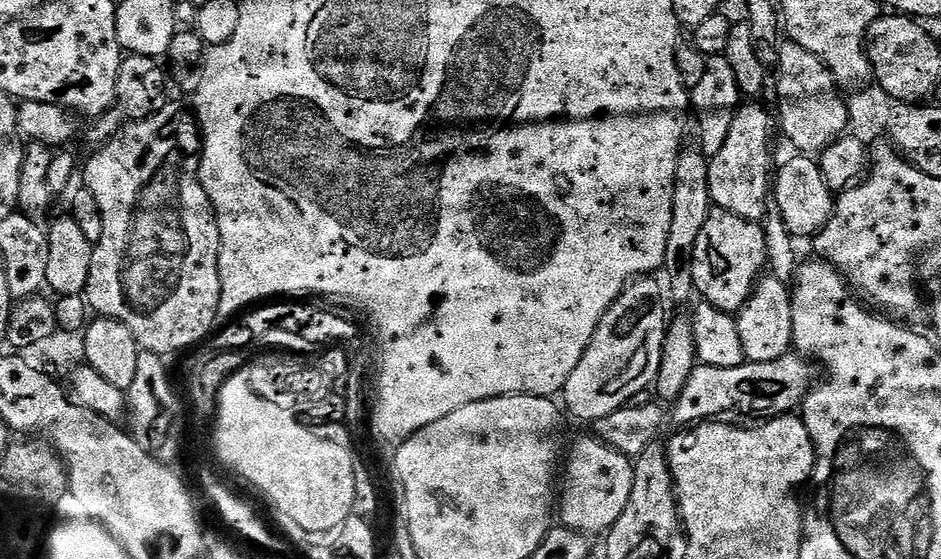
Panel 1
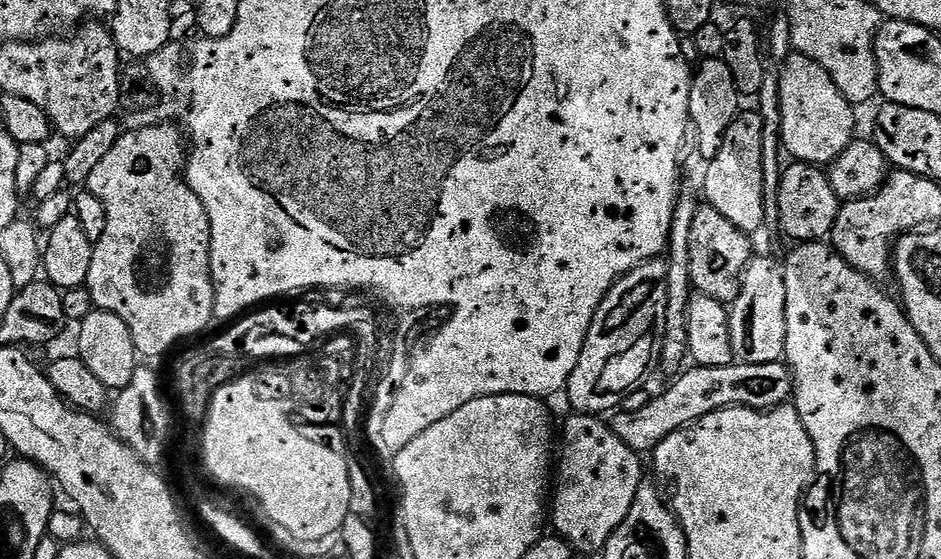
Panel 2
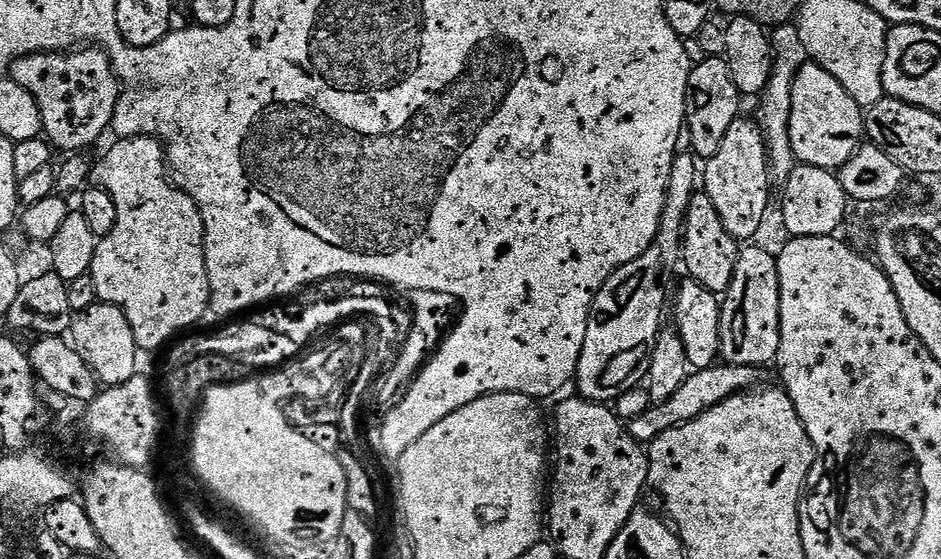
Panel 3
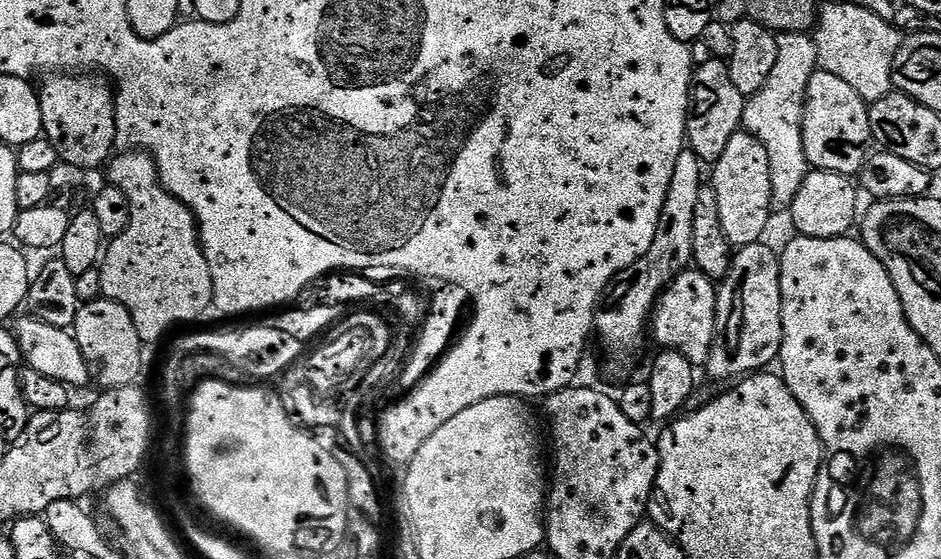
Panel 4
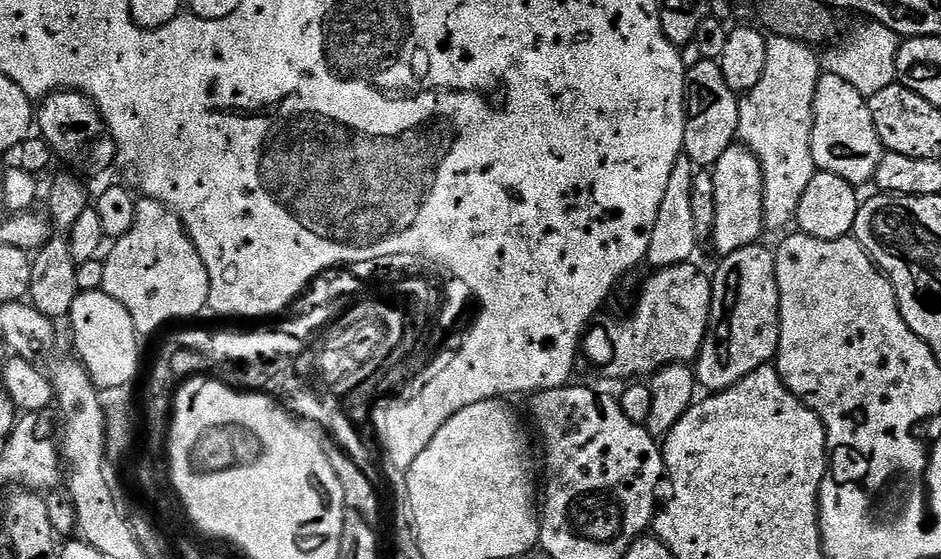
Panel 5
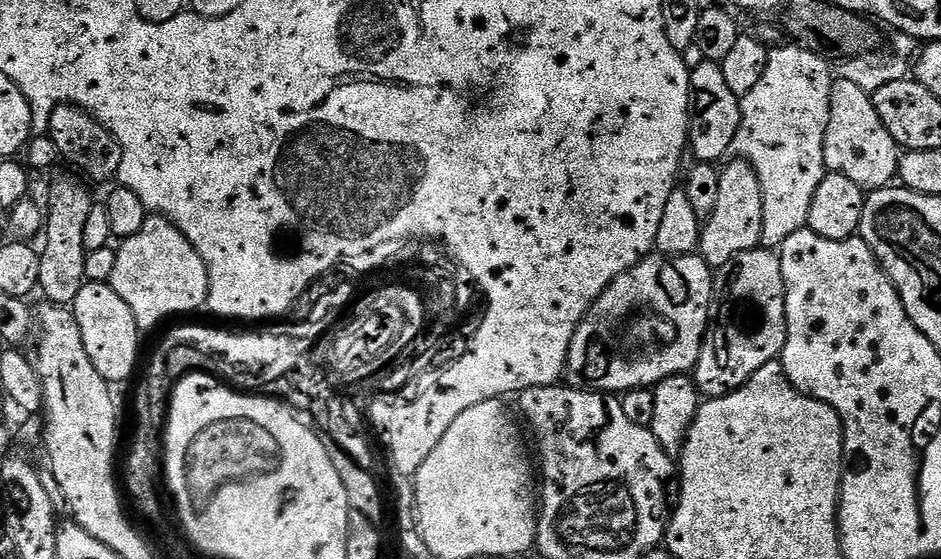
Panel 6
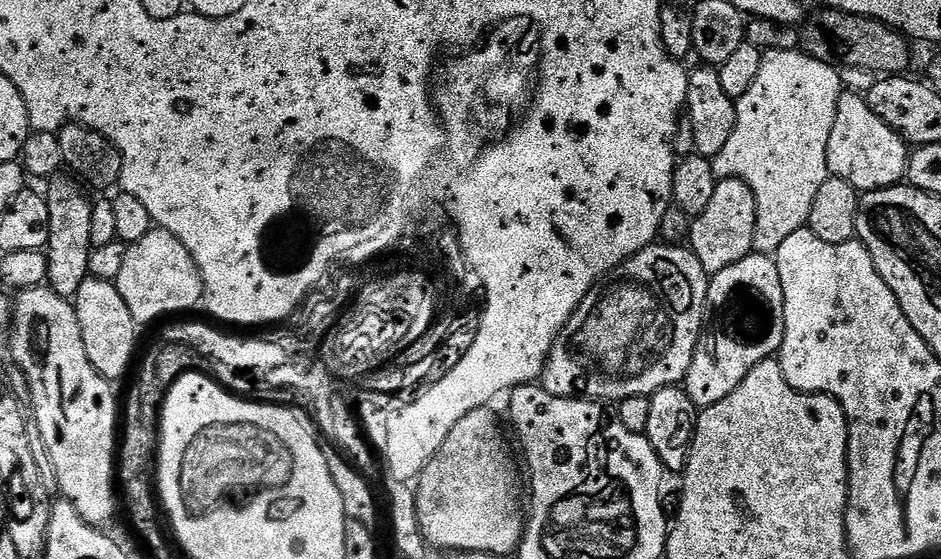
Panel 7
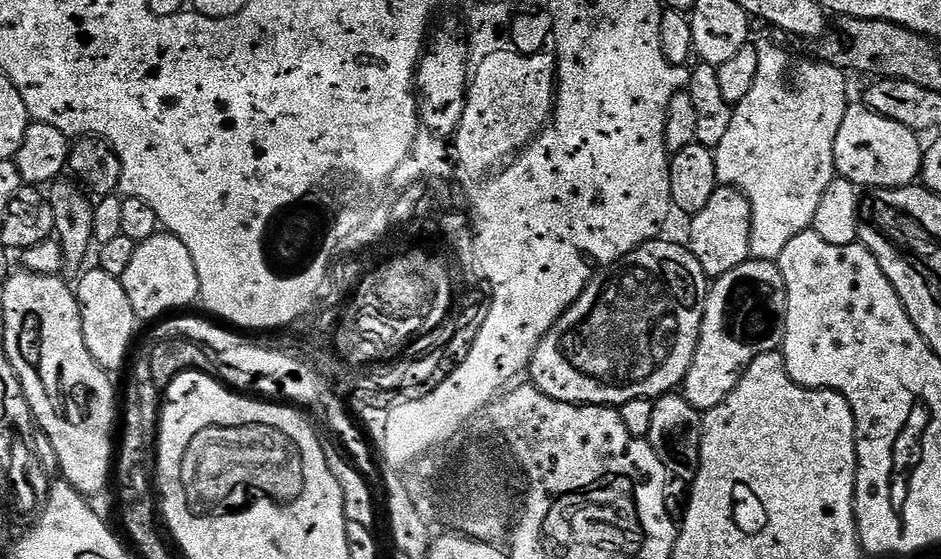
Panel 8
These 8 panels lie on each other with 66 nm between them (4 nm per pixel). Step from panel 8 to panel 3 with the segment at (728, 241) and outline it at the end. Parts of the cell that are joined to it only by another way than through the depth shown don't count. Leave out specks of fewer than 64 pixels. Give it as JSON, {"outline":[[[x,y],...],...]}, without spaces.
{"outline":[[[737,118],[726,130],[718,154],[707,157],[702,168],[702,191],[714,202],[714,210],[722,218],[728,233],[737,242],[748,242],[752,235],[764,224],[764,215],[768,212],[768,180],[770,165],[768,162],[768,143],[759,123],[755,119]]]}

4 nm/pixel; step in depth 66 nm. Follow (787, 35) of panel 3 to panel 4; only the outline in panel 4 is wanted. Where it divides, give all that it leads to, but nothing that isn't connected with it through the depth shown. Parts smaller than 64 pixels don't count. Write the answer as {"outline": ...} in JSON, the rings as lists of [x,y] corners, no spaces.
{"outline":[[[782,32],[776,37],[778,48],[774,58],[774,68],[766,78],[762,90],[747,97],[744,105],[743,131],[748,132],[766,148],[766,158],[770,160],[770,186],[772,203],[777,209],[791,209],[794,194],[808,176],[810,165],[802,146],[802,118],[806,86],[818,70],[816,62],[816,42],[811,35],[802,32]]]}

